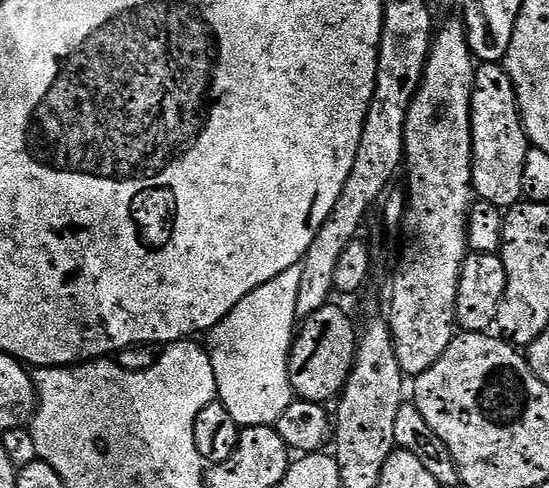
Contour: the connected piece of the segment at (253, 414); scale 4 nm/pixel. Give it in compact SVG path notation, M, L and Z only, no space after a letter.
M301 265L280 272L268 284L248 292L212 331L218 345L212 350L214 369L218 371L218 398L239 428L274 426L296 400L296 391L290 383L290 351L300 318L298 297L303 275Z

